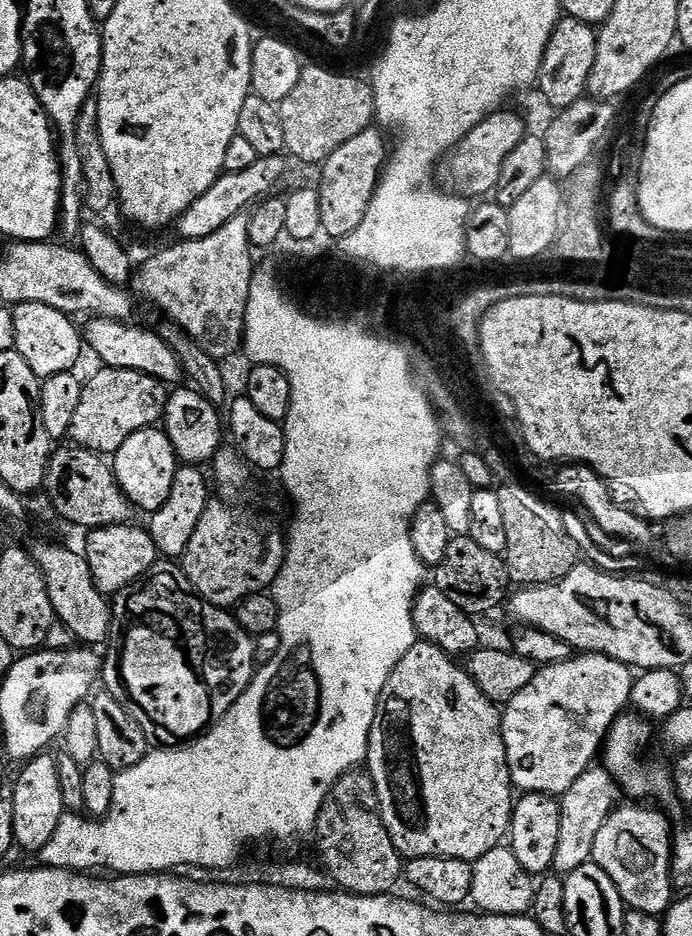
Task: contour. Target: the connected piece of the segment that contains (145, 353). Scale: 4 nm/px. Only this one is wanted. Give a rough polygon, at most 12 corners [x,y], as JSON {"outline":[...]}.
{"outline":[[92,318],[83,339],[106,368],[185,379],[174,350],[132,322]]}

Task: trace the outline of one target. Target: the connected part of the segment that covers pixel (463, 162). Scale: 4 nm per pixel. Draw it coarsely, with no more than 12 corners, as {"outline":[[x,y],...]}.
{"outline":[[494,112],[452,149],[453,186],[495,193],[526,135],[516,112]]}

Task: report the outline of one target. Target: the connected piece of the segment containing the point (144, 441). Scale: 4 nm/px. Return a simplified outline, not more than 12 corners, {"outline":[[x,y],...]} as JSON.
{"outline":[[167,431],[130,434],[114,454],[133,509],[153,514],[178,473]]}

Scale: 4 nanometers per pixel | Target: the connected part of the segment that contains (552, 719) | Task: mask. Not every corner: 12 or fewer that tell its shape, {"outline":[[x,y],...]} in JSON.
{"outline":[[576,654],[506,704],[512,783],[563,797],[629,707],[633,669]]}

